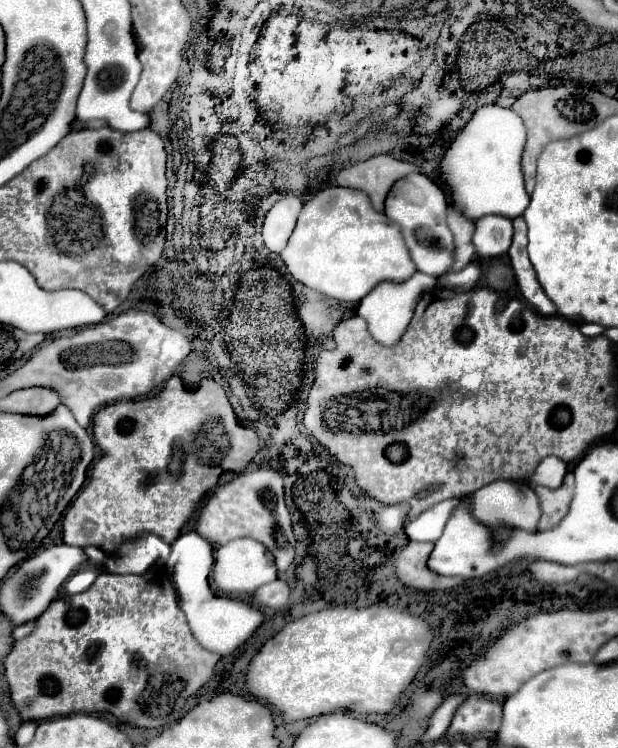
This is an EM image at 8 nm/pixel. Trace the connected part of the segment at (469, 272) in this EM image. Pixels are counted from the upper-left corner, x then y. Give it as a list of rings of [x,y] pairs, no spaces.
[[[471,261],[459,273],[451,273],[451,275],[439,279],[439,287],[455,287],[457,291],[471,291],[479,277],[481,277],[481,263]]]

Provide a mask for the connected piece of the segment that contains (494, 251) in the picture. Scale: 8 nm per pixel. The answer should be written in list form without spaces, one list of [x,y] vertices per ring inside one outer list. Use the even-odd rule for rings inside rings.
[[[483,217],[477,221],[477,231],[473,235],[473,243],[477,247],[477,255],[483,259],[503,257],[511,247],[513,225],[505,217]]]

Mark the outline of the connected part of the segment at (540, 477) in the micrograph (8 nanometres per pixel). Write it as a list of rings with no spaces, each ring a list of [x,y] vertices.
[[[547,457],[541,461],[537,471],[529,479],[529,487],[545,485],[545,487],[555,489],[555,487],[561,487],[565,475],[567,475],[567,463],[561,461],[559,457]]]

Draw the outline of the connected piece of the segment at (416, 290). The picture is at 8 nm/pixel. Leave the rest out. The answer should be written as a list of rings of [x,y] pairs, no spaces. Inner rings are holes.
[[[415,271],[415,275],[411,275],[411,279],[403,281],[403,283],[379,283],[379,287],[375,287],[375,291],[371,291],[371,295],[365,295],[359,303],[357,313],[367,321],[371,335],[385,347],[395,345],[401,335],[405,333],[415,305],[421,299],[421,295],[429,289],[429,285],[435,285],[437,279],[431,275],[421,275],[421,271]]]

